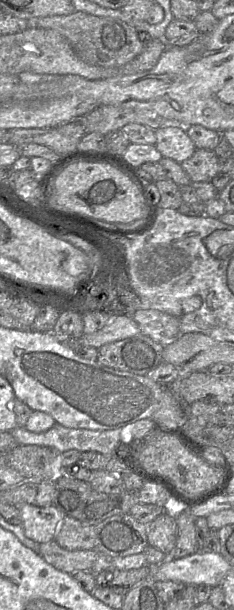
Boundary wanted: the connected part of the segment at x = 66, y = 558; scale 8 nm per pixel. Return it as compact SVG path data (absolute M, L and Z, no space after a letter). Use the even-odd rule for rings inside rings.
M54 540L39 544L39 555L55 569L67 574L91 571L98 557L96 550L69 551Z

